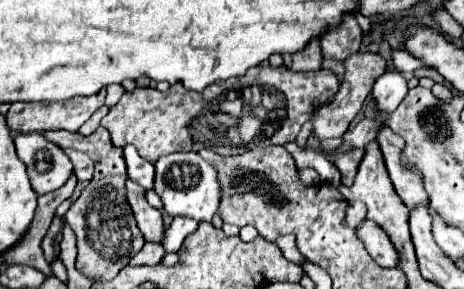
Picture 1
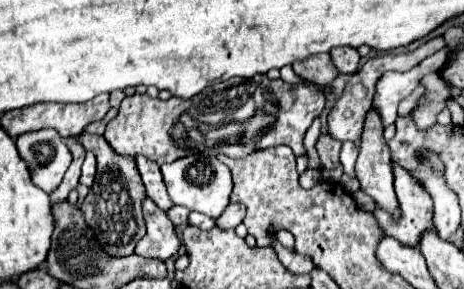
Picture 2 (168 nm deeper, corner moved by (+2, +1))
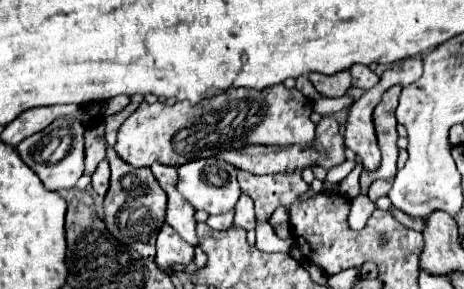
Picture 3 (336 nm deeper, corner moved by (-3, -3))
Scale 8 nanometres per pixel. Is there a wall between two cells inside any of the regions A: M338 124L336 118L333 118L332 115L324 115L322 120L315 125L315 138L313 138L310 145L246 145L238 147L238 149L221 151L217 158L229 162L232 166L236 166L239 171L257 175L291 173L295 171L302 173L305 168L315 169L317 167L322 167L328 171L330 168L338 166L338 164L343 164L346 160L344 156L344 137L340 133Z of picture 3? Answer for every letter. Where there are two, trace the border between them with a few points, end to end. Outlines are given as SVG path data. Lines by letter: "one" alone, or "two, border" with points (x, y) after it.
A: one

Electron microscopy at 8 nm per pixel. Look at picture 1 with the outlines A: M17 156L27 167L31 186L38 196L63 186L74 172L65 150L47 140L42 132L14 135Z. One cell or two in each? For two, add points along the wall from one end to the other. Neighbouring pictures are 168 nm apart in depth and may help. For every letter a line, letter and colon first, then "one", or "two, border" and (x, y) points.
A: one

